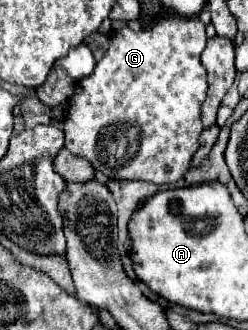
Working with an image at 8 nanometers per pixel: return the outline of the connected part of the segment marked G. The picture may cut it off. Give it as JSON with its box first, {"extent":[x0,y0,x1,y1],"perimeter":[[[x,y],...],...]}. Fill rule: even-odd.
{"extent":[62,16,208,184],"perimeter":[[[170,16],[148,30],[130,30],[128,26],[114,32],[110,48],[96,64],[94,72],[78,80],[74,96],[68,106],[68,116],[62,122],[66,134],[66,148],[86,158],[98,172],[112,180],[146,180],[154,184],[174,184],[188,168],[198,138],[204,130],[200,122],[200,108],[206,100],[208,84],[200,54],[206,46],[206,32],[200,18]]]}

